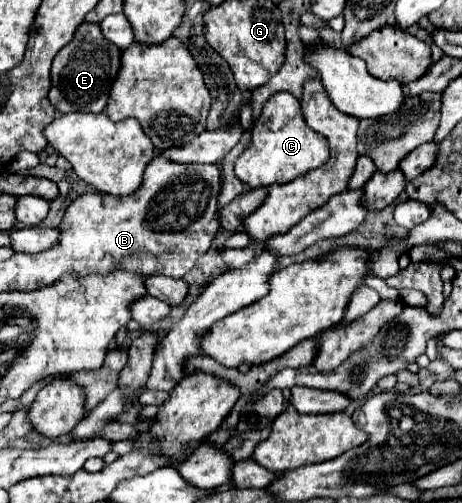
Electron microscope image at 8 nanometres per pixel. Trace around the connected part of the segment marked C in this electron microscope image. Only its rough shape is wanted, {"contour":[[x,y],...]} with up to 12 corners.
{"contour":[[276,93],[236,159],[250,189],[284,185],[328,159],[300,101]]}

